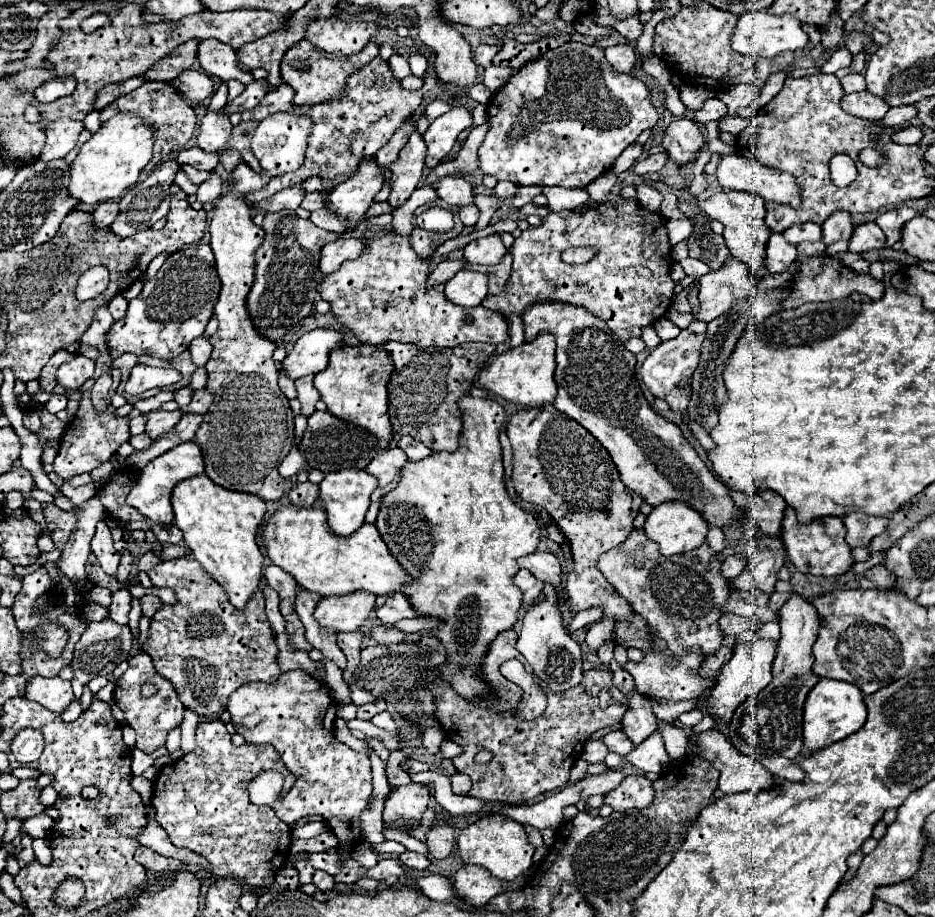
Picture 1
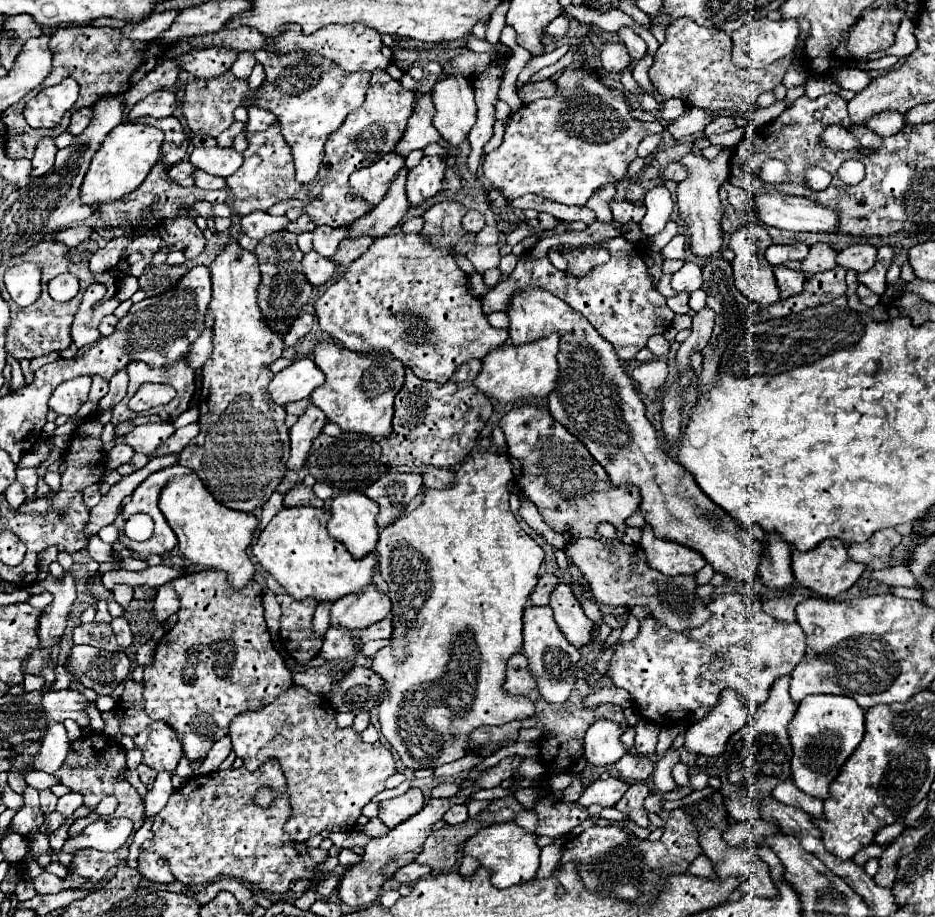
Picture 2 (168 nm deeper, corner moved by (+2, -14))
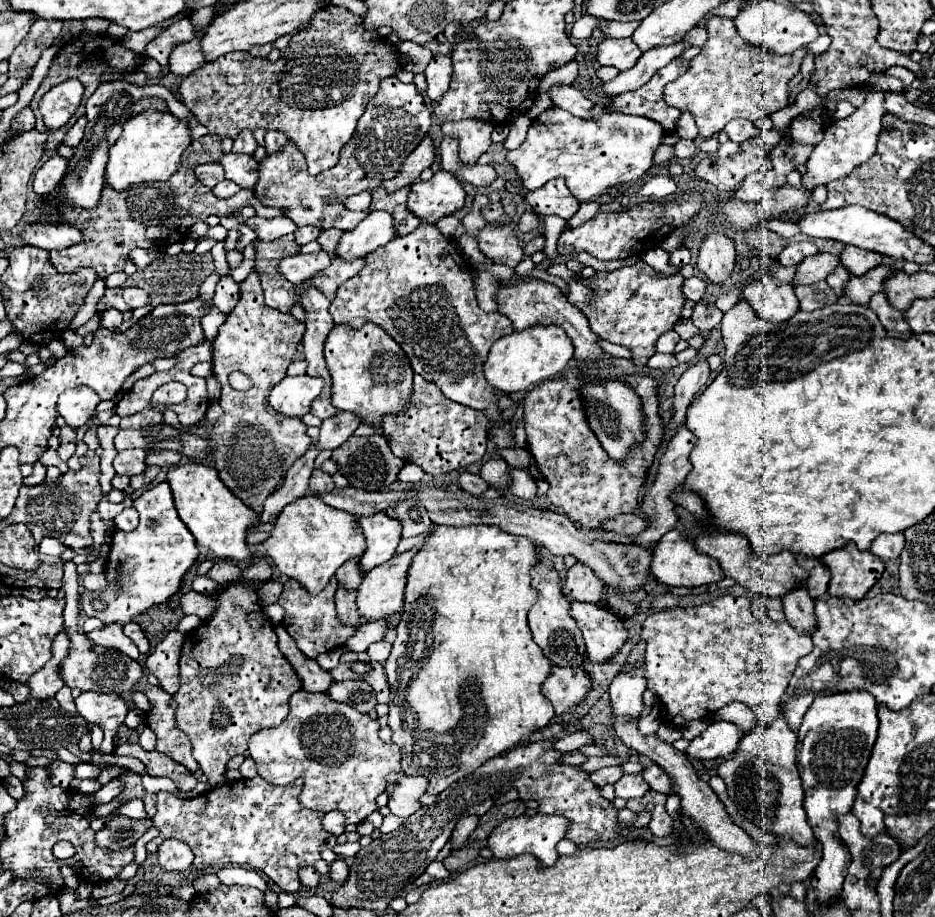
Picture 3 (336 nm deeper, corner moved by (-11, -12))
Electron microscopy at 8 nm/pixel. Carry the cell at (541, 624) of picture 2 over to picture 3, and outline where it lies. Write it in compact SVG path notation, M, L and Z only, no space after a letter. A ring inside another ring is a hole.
M538 563L532 571L532 585L538 589L538 601L532 605L528 613L528 625L532 629L532 637L536 645L544 651L544 655L560 667L580 667L584 663L586 645L582 639L582 633L576 625L576 621L568 615L570 603L562 597L562 583L554 567L546 567L544 563Z

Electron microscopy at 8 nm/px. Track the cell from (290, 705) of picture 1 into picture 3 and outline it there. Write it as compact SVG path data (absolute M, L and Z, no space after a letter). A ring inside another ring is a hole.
M304 689L296 691L290 697L290 713L288 717L272 729L262 729L260 733L254 733L248 741L248 753L256 761L258 775L266 779L272 785L284 785L288 781L294 781L298 777L304 779L304 789L300 797L300 805L306 809L316 809L322 813L328 813L332 809L338 809L346 817L346 825L362 823L370 813L378 811L376 797L386 791L388 781L386 777L390 773L402 773L402 753L398 745L384 743L378 737L378 721L372 719L366 713L360 713L352 709L350 705L336 703L326 693L308 693Z

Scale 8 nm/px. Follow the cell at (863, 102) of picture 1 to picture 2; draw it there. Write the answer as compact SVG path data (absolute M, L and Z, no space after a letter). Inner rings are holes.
M883 111L867 121L867 127L879 135L895 135L895 131L903 129L903 125L905 117L899 111Z

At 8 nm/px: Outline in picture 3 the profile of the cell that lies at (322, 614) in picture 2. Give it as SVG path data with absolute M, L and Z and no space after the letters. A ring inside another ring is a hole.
M356 559L346 561L346 565L342 565L342 567L336 571L336 581L338 581L338 585L344 587L344 589L348 589L348 591L356 589L356 587L360 585L362 577L364 577L364 573L360 571Z

